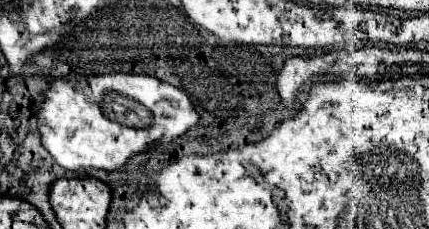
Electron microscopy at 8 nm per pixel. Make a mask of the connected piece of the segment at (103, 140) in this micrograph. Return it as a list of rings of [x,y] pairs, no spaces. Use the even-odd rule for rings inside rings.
[[[71,72],[62,80],[56,80],[48,92],[46,100],[38,106],[38,124],[42,134],[44,148],[54,156],[54,160],[66,170],[124,170],[124,166],[140,152],[154,142],[170,142],[186,134],[190,128],[198,126],[200,116],[190,102],[190,98],[152,76],[142,74],[108,74],[108,76],[90,76],[80,82],[80,75]]]

